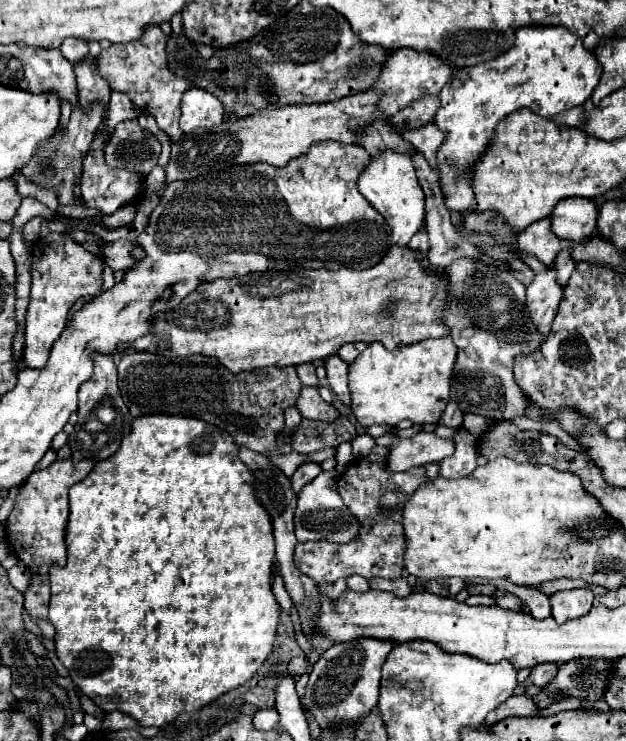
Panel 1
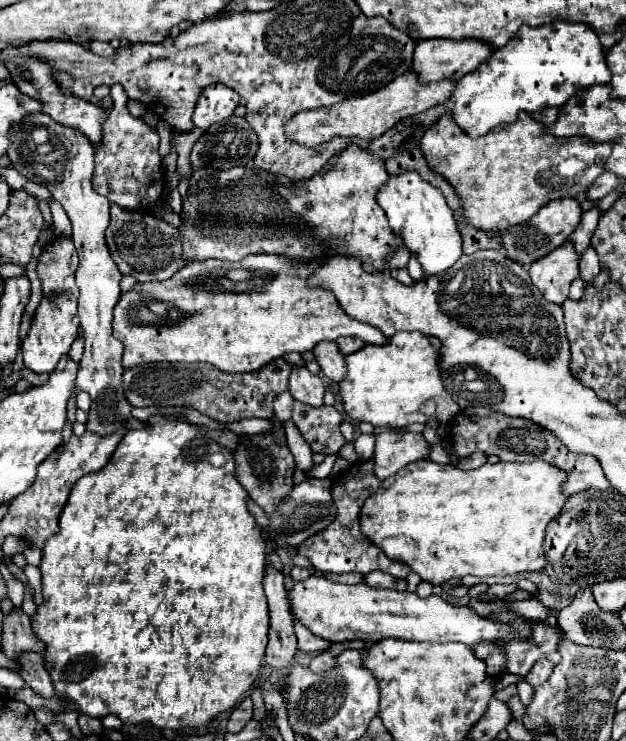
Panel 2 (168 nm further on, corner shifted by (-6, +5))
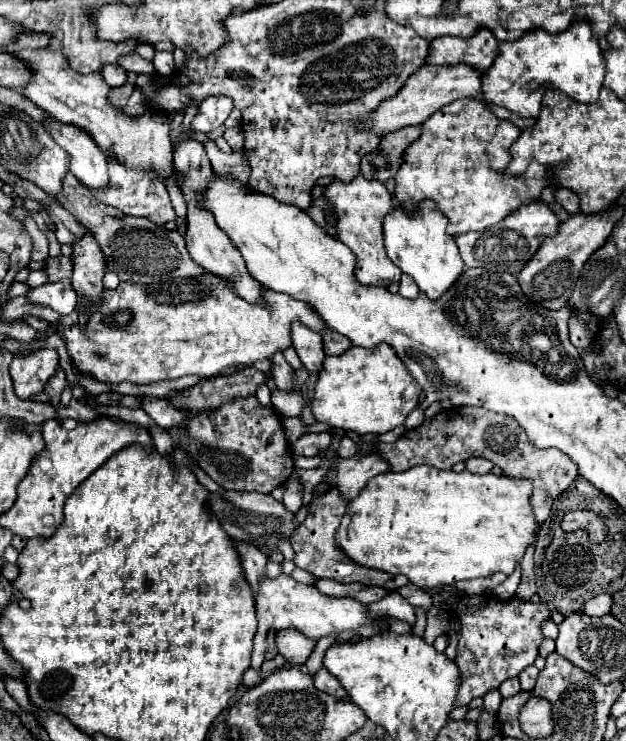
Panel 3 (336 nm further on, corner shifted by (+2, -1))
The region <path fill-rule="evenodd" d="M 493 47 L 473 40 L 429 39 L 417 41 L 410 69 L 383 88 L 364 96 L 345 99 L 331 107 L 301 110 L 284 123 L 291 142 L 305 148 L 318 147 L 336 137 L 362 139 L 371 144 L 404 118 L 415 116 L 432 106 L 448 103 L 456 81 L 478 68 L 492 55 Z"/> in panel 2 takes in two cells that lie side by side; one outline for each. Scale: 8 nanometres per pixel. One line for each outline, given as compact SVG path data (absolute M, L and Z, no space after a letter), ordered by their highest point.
M473 39L417 41L409 70L416 74L418 83L423 85L430 84L430 82L440 82L441 80L458 81L464 75L478 68L482 62L485 62L485 59L490 58L492 51L493 47Z
M407 70L383 88L369 92L364 96L345 99L331 107L320 107L313 110L301 110L284 123L284 133L291 142L305 148L318 147L336 137L362 139L371 144L376 138L390 130L394 124L404 118L415 116L432 106L448 103L456 81L441 80L430 84L419 84L416 74Z

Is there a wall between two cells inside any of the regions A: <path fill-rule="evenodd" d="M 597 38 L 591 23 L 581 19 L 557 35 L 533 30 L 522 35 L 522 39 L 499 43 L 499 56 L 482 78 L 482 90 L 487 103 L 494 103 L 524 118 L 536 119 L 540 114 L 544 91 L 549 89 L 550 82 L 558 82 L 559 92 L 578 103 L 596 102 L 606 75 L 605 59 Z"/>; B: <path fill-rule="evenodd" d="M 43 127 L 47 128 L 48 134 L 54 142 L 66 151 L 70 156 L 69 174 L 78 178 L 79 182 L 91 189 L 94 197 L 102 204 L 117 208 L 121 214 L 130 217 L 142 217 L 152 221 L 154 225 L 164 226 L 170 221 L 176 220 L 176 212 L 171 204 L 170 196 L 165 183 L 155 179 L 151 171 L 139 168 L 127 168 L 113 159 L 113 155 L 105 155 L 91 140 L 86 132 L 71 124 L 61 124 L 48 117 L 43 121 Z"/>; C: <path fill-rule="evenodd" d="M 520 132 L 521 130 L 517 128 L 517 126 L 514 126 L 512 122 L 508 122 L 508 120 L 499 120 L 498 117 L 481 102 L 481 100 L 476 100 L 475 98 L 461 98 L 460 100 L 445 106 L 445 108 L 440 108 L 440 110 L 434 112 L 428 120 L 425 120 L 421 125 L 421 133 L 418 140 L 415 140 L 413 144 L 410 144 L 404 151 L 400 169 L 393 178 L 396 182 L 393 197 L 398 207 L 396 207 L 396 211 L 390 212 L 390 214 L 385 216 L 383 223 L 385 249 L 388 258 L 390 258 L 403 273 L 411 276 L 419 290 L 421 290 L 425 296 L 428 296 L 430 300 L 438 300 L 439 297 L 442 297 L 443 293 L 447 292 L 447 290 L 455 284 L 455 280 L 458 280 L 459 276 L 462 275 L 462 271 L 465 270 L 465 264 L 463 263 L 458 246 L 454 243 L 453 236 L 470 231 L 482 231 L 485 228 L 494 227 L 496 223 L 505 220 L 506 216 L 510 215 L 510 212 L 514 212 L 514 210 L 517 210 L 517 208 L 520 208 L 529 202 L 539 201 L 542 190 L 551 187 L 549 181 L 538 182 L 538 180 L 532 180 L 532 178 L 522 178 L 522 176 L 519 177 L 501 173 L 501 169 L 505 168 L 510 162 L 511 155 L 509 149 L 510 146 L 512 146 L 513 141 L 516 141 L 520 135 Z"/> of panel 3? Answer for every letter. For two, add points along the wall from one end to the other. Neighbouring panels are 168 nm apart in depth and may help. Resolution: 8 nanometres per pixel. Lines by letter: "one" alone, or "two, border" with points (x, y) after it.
A: one
B: two, border (108, 156), (106, 162), (109, 181), (103, 188), (91, 190)
C: two, border (398, 207), (414, 214), (425, 200), (430, 200), (447, 219), (445, 231), (452, 236)

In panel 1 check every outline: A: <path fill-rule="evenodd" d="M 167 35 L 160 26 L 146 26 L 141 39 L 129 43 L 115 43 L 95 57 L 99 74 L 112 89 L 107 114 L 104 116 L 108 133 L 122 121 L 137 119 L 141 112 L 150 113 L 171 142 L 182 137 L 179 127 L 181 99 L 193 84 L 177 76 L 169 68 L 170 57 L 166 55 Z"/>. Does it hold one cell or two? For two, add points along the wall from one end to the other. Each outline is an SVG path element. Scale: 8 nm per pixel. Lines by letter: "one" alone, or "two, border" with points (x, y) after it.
A: two, border (112, 92), (114, 90), (122, 92), (140, 112)

